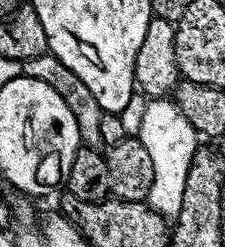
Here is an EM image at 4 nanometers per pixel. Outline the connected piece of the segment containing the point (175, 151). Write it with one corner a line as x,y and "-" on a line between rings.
153,98
141,114
137,138
143,142
154,167
148,204
166,218
175,218
182,206
183,187
187,172
199,147
199,137
194,127
187,122
176,103
169,98

